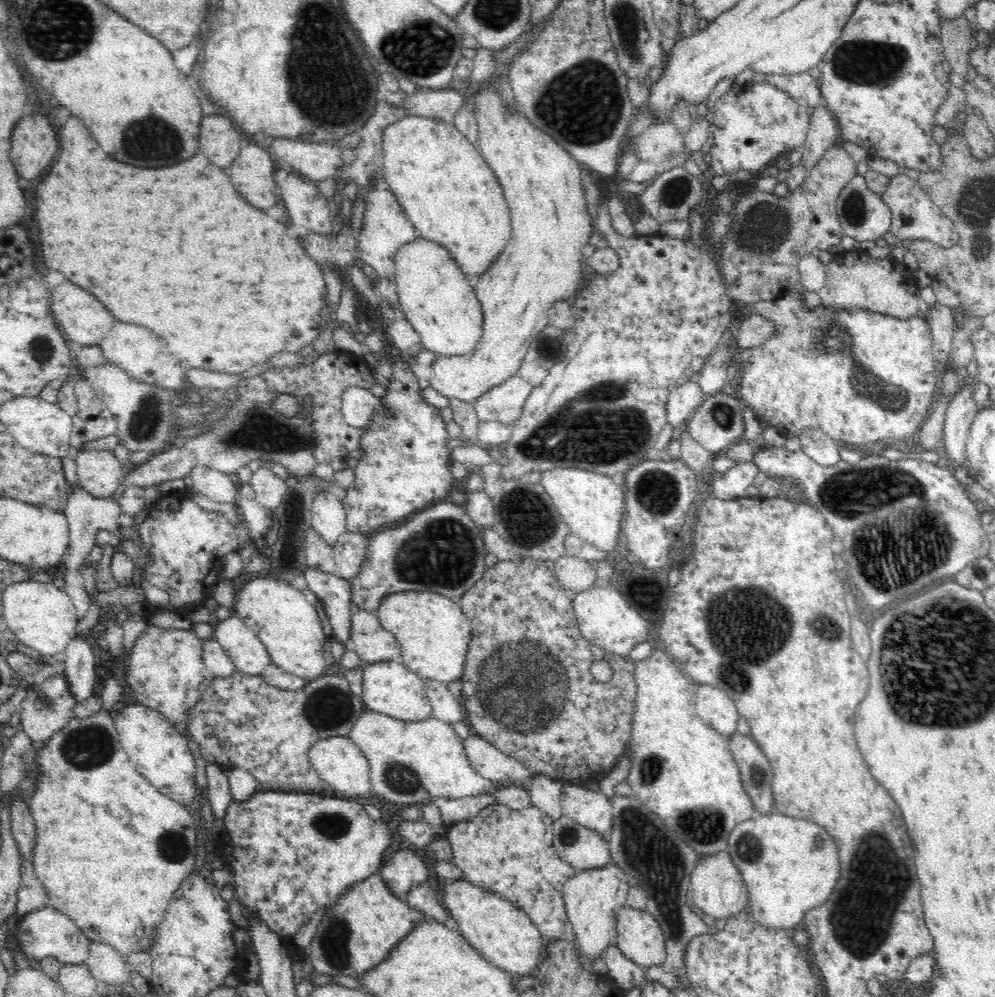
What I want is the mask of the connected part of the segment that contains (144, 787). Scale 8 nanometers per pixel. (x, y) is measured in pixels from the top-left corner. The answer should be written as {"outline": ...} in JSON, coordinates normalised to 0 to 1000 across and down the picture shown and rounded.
{"outline":[[[105,710],[93,718],[70,720],[60,734],[38,747],[34,763],[42,768],[34,784],[36,794],[32,792],[28,800],[38,832],[34,876],[48,893],[52,909],[72,922],[90,943],[105,945],[125,960],[151,952],[157,931],[185,881],[205,869],[197,860],[199,832],[193,816],[141,778],[121,745],[115,721]]]}

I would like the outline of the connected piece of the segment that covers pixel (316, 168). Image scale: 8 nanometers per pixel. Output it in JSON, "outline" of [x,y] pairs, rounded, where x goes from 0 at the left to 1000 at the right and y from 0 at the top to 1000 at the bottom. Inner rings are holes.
{"outline":[[[277,138],[271,150],[316,182],[337,178],[339,172],[345,169],[346,151],[344,146],[338,143]]]}

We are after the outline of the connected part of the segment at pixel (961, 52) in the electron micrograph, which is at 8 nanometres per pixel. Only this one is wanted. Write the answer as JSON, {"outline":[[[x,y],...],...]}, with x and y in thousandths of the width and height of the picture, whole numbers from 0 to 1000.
{"outline":[[[969,14],[965,18],[945,19],[944,22],[946,45],[956,70],[967,74],[977,70],[974,53],[980,46],[981,38]]]}

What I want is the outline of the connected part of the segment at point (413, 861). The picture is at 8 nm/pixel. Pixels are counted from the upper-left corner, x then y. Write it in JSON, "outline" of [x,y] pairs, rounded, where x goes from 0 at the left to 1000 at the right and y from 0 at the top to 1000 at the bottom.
{"outline":[[[408,851],[393,853],[383,868],[382,877],[390,892],[408,905],[410,895],[430,883],[429,867],[416,854]]]}

